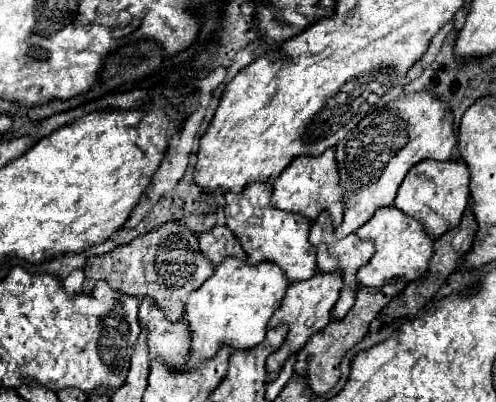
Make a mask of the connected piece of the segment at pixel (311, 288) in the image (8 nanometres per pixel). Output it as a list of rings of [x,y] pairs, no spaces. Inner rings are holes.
[[[317,272],[313,278],[305,280],[305,282],[295,282],[287,288],[287,294],[281,302],[281,306],[275,310],[273,318],[269,320],[269,328],[277,328],[279,324],[287,324],[289,326],[289,334],[287,334],[287,342],[267,358],[267,372],[271,372],[271,376],[267,376],[267,382],[273,382],[277,378],[277,374],[281,372],[285,360],[291,354],[297,354],[307,340],[321,332],[329,322],[331,322],[331,310],[335,306],[335,300],[339,298],[339,288],[343,288],[343,278],[339,274],[321,274]]]

